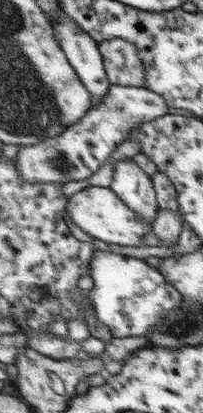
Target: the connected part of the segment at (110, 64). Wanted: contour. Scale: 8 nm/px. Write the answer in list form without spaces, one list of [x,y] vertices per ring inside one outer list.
[[[125,38],[100,43],[105,71],[111,82],[122,87],[146,88],[148,74],[138,47]]]

